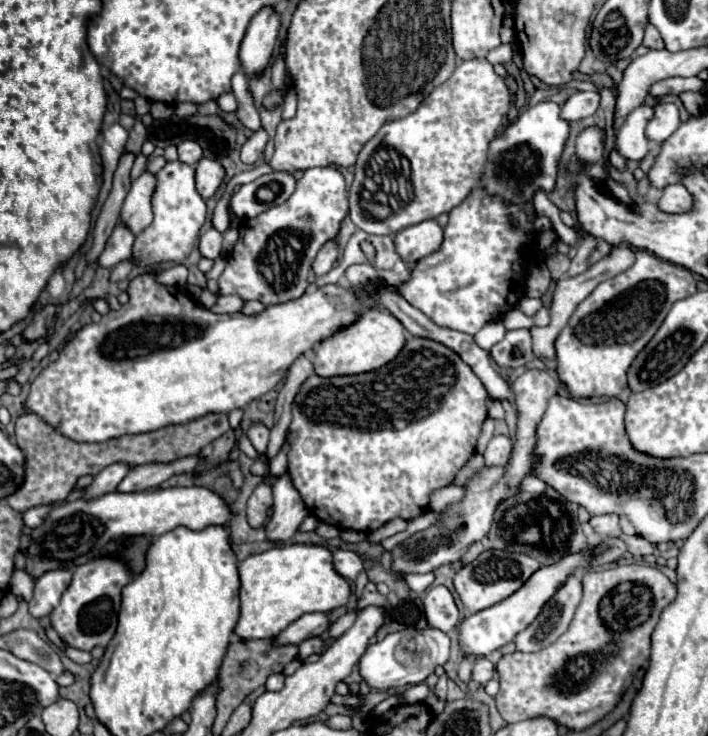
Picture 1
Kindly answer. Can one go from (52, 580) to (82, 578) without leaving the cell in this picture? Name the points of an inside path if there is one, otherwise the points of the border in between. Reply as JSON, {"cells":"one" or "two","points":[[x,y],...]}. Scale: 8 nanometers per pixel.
{"cells":"two","points":[[50,615],[58,607],[61,597],[63,596],[63,593],[71,584],[72,572]]}

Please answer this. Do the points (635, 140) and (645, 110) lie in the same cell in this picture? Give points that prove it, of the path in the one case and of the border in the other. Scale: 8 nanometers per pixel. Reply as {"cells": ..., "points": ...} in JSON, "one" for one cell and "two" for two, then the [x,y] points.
{"cells":"one","points":[[634,134]]}

